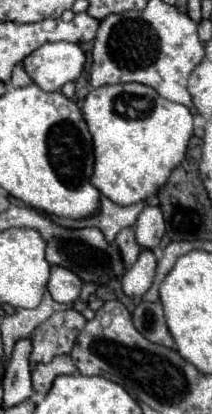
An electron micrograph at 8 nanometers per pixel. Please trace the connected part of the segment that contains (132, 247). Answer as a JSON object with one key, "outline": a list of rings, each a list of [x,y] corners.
{"outline":[[[122,229],[116,237],[116,243],[120,247],[120,253],[122,253],[122,259],[124,259],[124,265],[130,267],[134,265],[134,261],[138,259],[142,247],[138,245],[136,237],[134,237],[134,229]]]}

